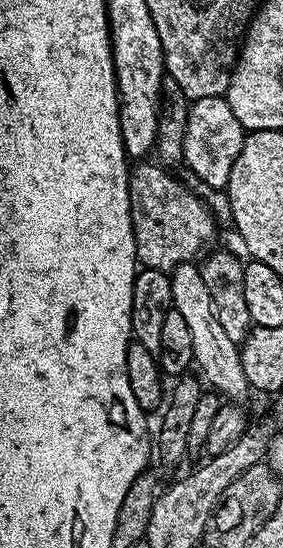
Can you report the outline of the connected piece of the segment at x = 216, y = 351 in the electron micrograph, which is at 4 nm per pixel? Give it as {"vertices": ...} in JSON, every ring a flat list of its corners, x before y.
{"vertices":[[193,263,176,265,171,270,169,282,171,283,173,308,179,311,179,315,183,315,187,328,191,331,191,343,195,347,193,360,196,368,201,368,200,376,204,384,225,399,241,399,237,397,250,396,251,390,247,383,247,375,243,375,243,363,238,342,227,339,227,334,223,332,219,319,215,319,215,307,211,303,207,283,203,283,200,268]]}

